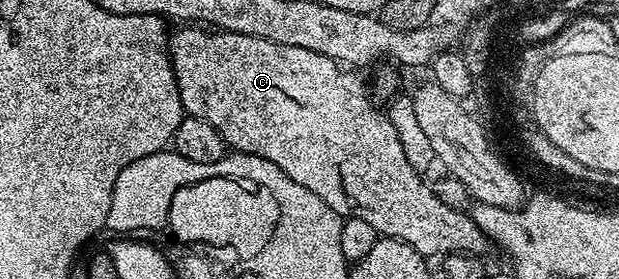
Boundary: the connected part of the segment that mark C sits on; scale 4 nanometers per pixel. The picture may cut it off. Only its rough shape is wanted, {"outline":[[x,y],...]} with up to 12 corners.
{"outline":[[201,25],[182,112],[337,215],[426,257],[484,256],[360,74]]}

